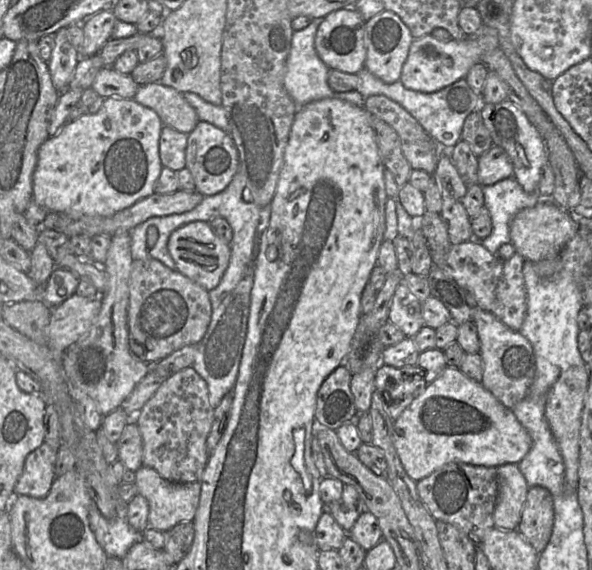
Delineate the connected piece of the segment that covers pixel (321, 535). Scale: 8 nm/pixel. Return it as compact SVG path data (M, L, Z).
M325 510L313 533L301 531L299 539L304 544L316 544L320 551L338 550L348 533L336 522L332 514Z

